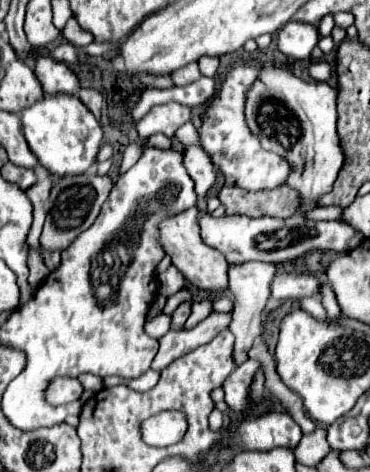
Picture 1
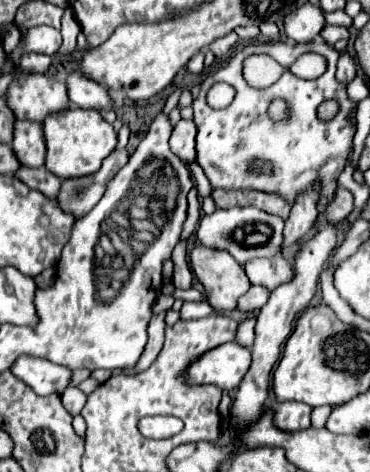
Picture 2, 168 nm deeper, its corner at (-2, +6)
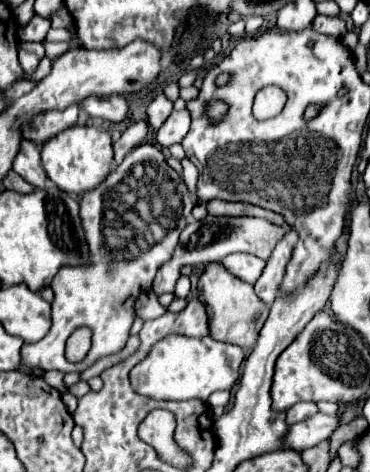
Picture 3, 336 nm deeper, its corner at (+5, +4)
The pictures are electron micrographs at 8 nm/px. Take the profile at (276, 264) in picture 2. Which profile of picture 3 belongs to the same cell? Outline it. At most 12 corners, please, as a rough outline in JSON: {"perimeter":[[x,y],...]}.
{"perimeter":[[252,254],[222,260],[234,276],[254,284],[266,262]]}

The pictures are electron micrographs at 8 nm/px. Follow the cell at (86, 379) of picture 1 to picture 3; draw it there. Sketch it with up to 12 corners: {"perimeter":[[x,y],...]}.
{"perimeter":[[56,370],[46,372],[44,380],[60,394],[66,394],[64,374]]}

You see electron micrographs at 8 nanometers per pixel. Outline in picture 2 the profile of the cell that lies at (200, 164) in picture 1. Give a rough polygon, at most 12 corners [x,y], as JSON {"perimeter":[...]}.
{"perimeter":[[181,118],[169,146],[185,164],[195,160],[193,120]]}

